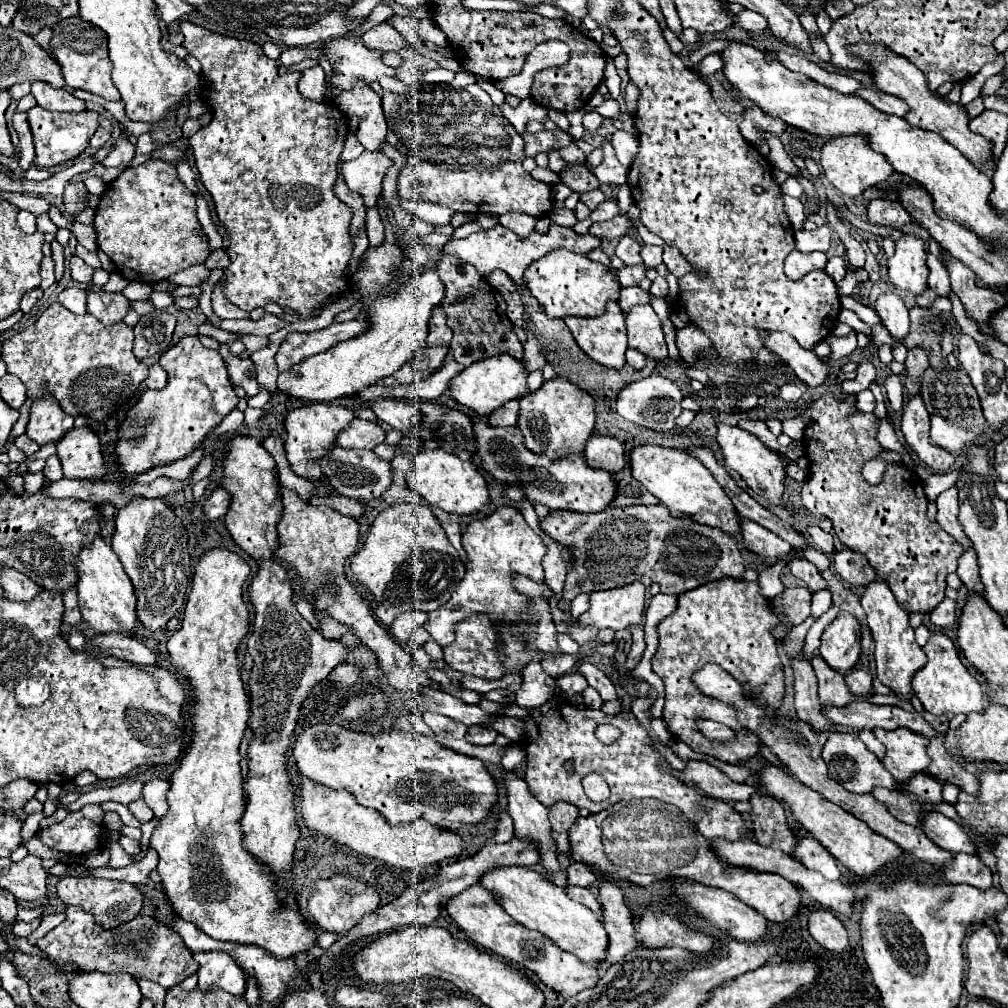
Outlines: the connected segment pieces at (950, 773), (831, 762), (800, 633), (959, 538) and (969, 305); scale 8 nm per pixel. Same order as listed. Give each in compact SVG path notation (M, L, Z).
M938 732L934 738L930 738L930 744L928 744L928 756L930 756L930 766L926 768L928 774L936 776L938 780L950 780L954 784L958 784L962 790L968 790L968 794L974 794L978 792L978 784L976 784L976 774L964 770L960 766L960 762L956 762L950 752L946 752L946 746L944 746L944 736L942 732Z
M834 732L826 744L824 744L824 750L822 750L822 758L828 766L828 774L832 776L832 780L836 780L840 786L844 786L848 792L856 792L856 794L862 794L862 792L870 792L874 786L884 786L884 788L898 788L890 776L890 772L884 768L884 764L864 746L864 742L856 736L856 734L842 734L842 732Z
M808 616L802 624L794 626L794 630L792 630L792 632L788 634L788 638L784 640L784 650L786 650L788 656L796 656L796 654L800 652L800 646L804 644L804 636L806 636L808 628L810 628L814 622L816 622L816 618L814 618L814 616Z
M952 486L948 490L944 490L942 494L938 494L938 498L934 500L936 508L938 508L938 524L942 526L942 530L946 530L950 536L954 536L956 542L962 544L962 548L970 546L970 540L966 538L966 534L962 532L956 516L958 516L958 488Z
M942 250L942 258L944 258L944 266L950 272L950 286L962 300L968 316L978 322L978 326L984 334L992 336L990 328L986 326L986 320L990 318L992 312L996 312L998 308L1002 308L1006 304L1004 296L992 288L980 288L976 284L974 272L966 264L956 260L950 252Z

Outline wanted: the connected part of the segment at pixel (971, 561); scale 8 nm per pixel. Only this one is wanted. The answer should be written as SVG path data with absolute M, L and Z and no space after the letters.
M970 546L968 550L964 550L964 554L958 558L958 576L960 580L966 584L968 590L978 590L984 594L984 586L980 582L980 574L978 574L978 562L976 562L976 552Z

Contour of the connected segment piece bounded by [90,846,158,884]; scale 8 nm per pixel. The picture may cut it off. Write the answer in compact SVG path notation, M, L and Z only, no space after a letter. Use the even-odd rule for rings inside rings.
M148 846L146 848L146 856L136 862L136 864L128 864L126 868L110 868L110 866L104 866L104 868L96 868L92 870L90 874L94 876L100 876L100 878L114 878L114 880L124 880L124 882L132 882L132 884L146 884L148 880L148 874L156 868L158 864L158 856L156 852Z

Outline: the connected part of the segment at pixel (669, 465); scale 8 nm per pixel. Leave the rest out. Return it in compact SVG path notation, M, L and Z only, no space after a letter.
M640 444L630 450L630 470L632 476L660 500L660 504L668 506L672 516L690 516L700 520L700 524L720 528L732 534L740 542L740 546L746 548L738 532L736 510L730 498L726 496L724 488L714 480L714 476L708 472L708 468L704 468L692 454L678 448Z

